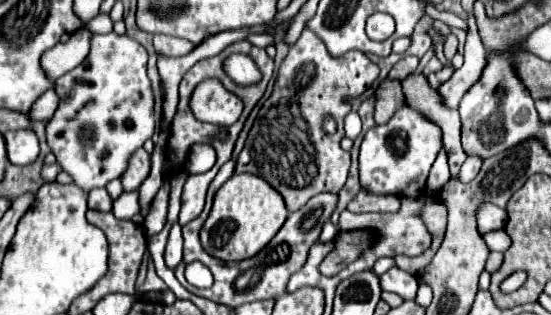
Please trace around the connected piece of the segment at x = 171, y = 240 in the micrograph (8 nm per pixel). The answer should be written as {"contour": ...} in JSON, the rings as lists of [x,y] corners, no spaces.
{"contour":[[[174,222],[170,228],[170,236],[168,236],[168,246],[164,252],[164,260],[168,268],[176,268],[180,264],[182,258],[182,232],[180,232],[180,224]]]}

